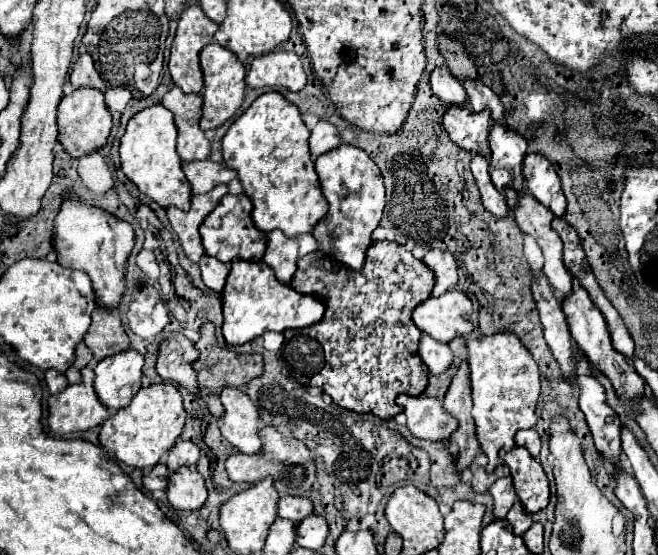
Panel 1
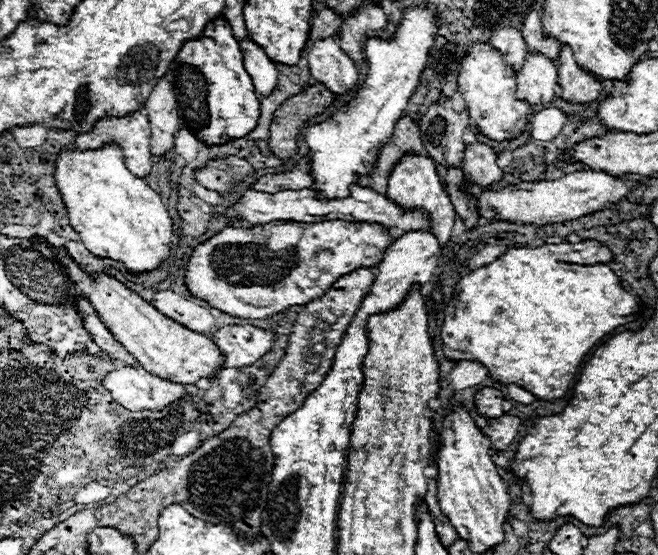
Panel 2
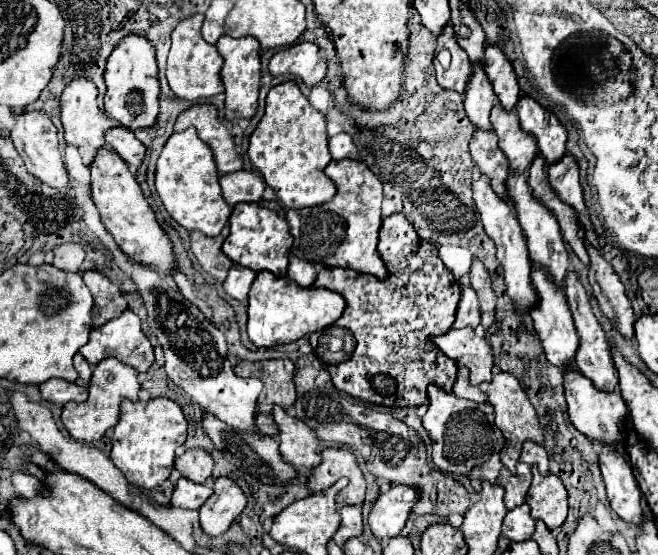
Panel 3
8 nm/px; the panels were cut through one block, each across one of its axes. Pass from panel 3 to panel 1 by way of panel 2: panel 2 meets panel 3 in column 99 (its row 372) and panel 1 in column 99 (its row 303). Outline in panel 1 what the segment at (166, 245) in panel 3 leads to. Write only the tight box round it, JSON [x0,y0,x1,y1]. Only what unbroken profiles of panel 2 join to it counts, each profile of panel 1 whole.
[58,88,112,158]

